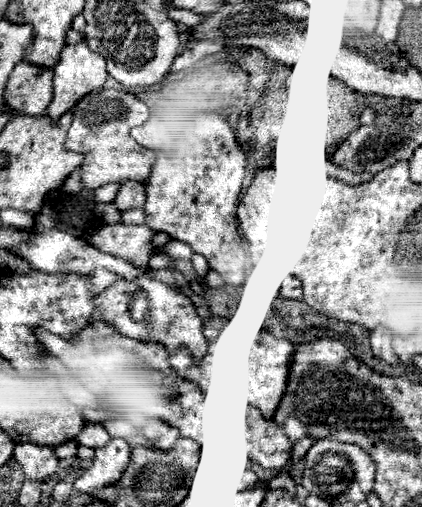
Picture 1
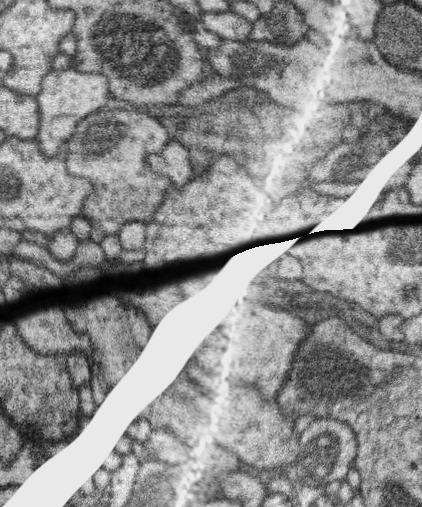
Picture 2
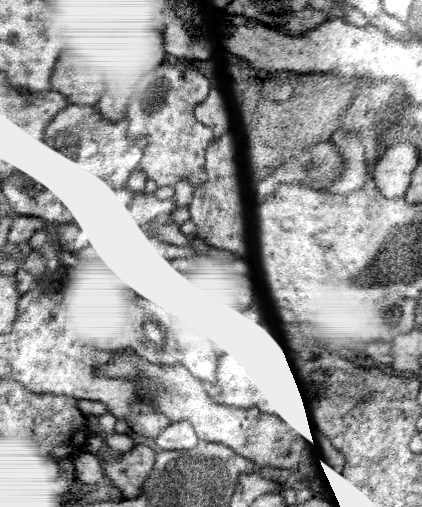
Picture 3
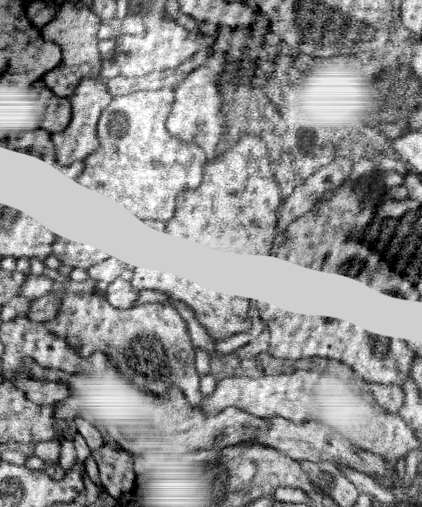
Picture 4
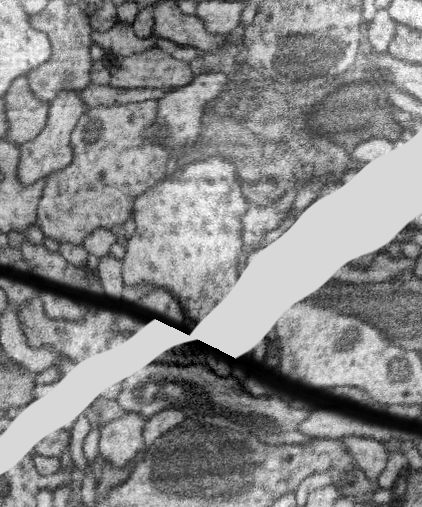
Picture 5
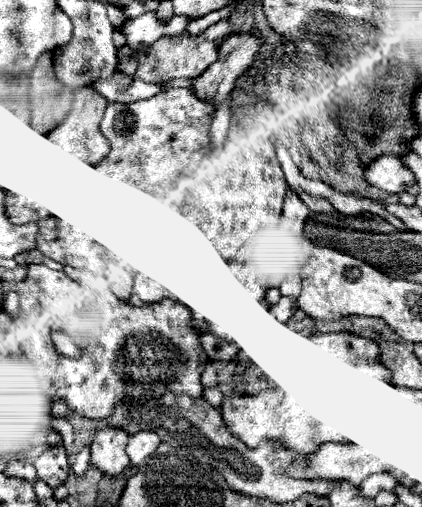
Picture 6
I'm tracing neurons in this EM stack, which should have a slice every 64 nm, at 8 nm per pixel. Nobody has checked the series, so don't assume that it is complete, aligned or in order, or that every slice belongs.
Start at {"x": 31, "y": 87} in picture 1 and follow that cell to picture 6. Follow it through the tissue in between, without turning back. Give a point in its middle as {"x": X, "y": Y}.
{"x": 51, "y": 102}

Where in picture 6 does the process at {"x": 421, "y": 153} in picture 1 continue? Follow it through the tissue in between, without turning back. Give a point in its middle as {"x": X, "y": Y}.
{"x": 386, "y": 175}

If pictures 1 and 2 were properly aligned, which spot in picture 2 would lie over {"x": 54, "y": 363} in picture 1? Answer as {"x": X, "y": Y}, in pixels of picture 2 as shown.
{"x": 61, "y": 324}

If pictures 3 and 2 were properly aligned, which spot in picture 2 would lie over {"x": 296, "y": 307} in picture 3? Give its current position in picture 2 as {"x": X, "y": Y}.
{"x": 324, "y": 283}

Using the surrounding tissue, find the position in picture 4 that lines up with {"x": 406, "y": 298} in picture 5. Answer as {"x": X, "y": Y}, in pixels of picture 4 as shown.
{"x": 400, "y": 229}

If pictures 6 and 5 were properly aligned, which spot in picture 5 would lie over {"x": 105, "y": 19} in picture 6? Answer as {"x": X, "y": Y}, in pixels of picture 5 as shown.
{"x": 86, "y": 31}

